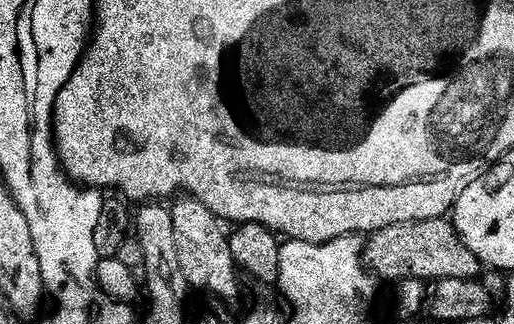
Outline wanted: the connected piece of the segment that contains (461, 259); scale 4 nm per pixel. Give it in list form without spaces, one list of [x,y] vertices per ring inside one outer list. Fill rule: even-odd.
[[[448,219],[412,220],[387,226],[372,233],[363,244],[363,260],[370,273],[378,272],[385,280],[424,280],[438,282],[443,279],[476,280],[482,274],[481,259],[462,242],[461,235]]]

